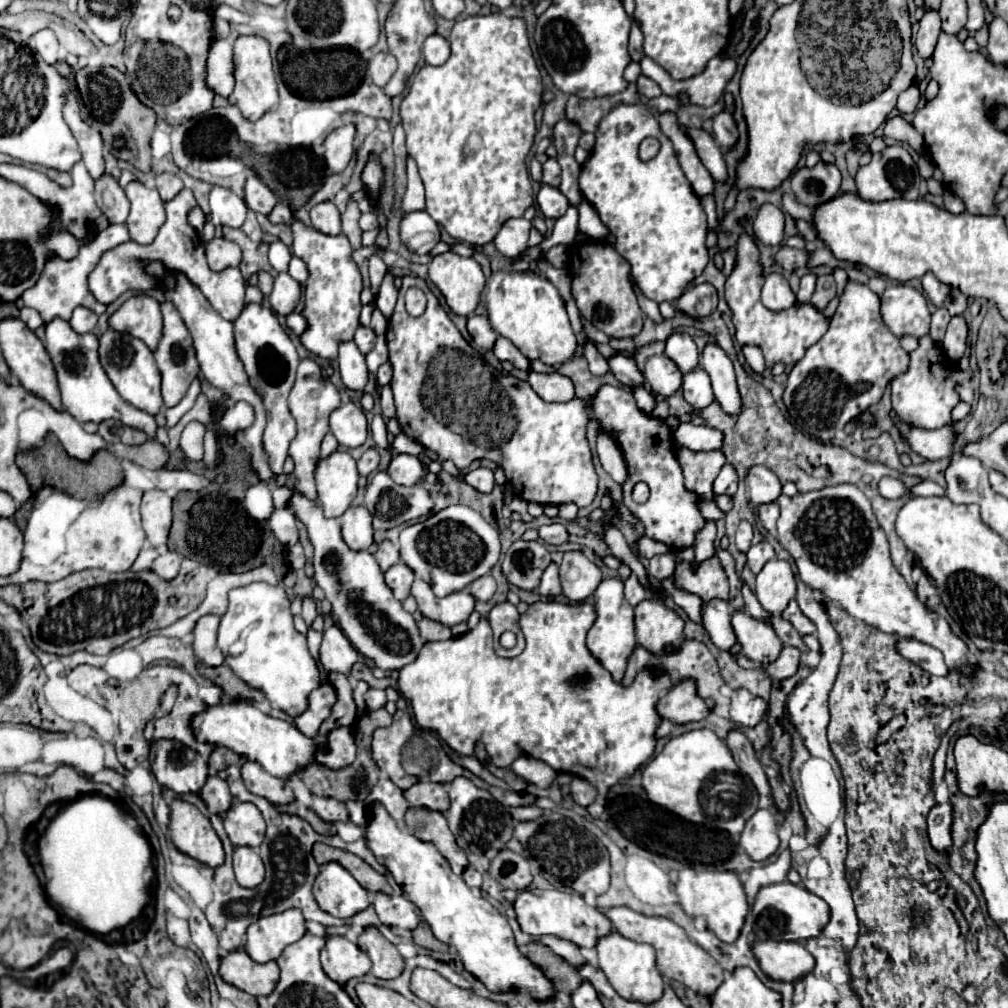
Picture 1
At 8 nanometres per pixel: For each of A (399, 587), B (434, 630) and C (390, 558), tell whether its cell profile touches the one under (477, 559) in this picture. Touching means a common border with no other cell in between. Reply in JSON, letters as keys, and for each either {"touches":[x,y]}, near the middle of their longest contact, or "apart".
{"A":{"touches":[409,567]},"B":"apart","C":{"touches":[399,550]}}

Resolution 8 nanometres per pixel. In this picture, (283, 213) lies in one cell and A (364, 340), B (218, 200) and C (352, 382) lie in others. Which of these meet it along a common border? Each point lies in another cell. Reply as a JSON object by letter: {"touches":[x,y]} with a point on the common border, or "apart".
{"A":{"touches":[353,331]},"B":"apart","C":{"touches":[338,346]}}

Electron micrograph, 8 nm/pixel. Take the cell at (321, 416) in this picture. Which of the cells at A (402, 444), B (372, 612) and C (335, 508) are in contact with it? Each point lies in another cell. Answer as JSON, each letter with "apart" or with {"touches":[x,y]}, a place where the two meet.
{"A":"apart","B":{"touches":[304,496]},"C":{"touches":[315,480]}}

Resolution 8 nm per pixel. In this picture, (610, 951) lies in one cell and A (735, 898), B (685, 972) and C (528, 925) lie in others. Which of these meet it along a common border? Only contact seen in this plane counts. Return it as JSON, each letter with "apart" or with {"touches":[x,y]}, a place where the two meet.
{"A":"apart","B":{"touches":[649,946]},"C":{"touches":[602,936]}}

